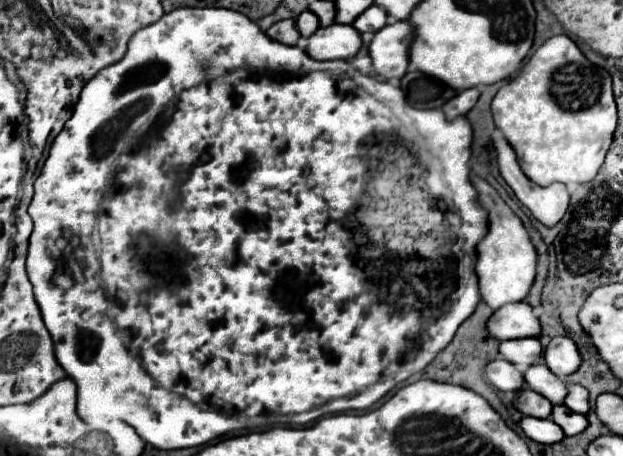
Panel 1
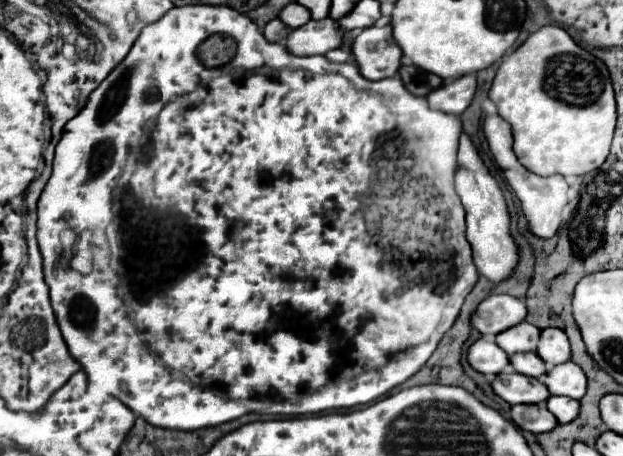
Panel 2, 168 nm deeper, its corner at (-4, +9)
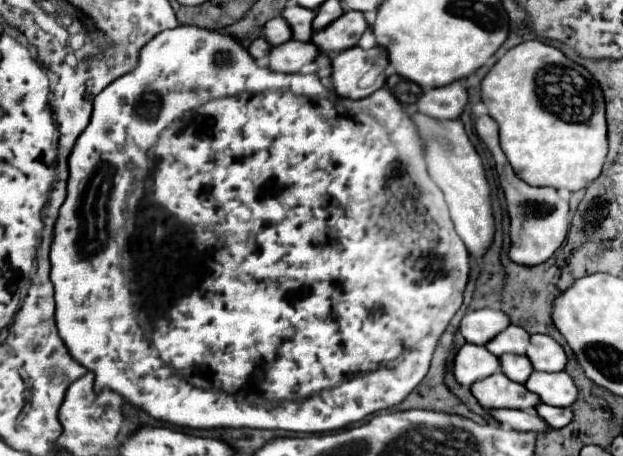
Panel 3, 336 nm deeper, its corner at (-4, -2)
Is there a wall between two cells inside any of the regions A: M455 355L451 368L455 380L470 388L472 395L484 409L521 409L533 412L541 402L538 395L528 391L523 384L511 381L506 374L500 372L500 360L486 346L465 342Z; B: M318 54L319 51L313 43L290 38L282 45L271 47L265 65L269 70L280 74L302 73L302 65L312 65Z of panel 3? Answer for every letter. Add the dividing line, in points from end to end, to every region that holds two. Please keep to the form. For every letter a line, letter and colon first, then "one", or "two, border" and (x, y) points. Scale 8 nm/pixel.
A: two, border (499, 372), (490, 374), (486, 378), (480, 378), (470, 388)
B: one

